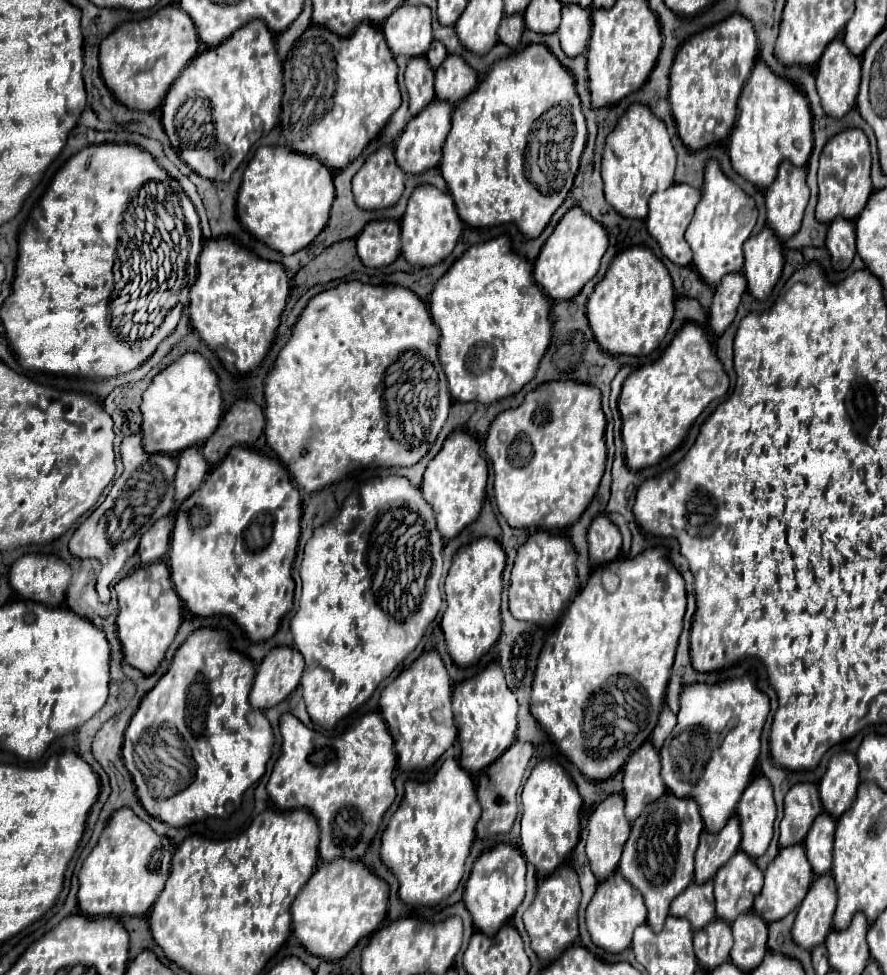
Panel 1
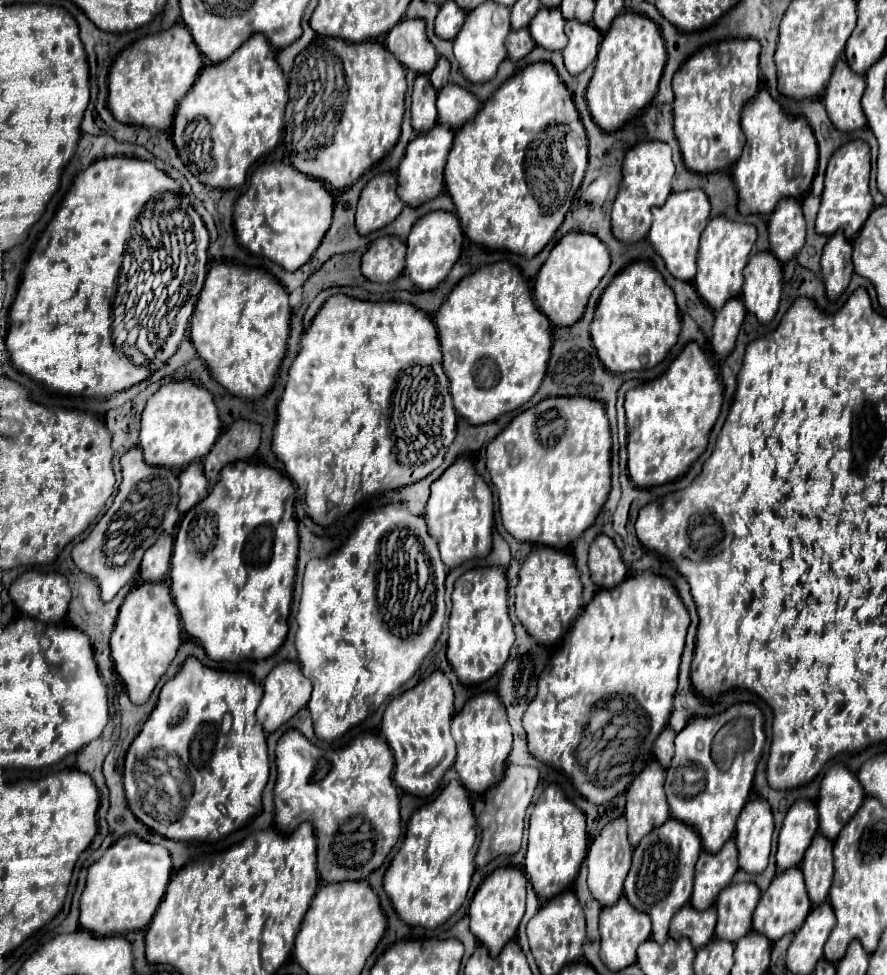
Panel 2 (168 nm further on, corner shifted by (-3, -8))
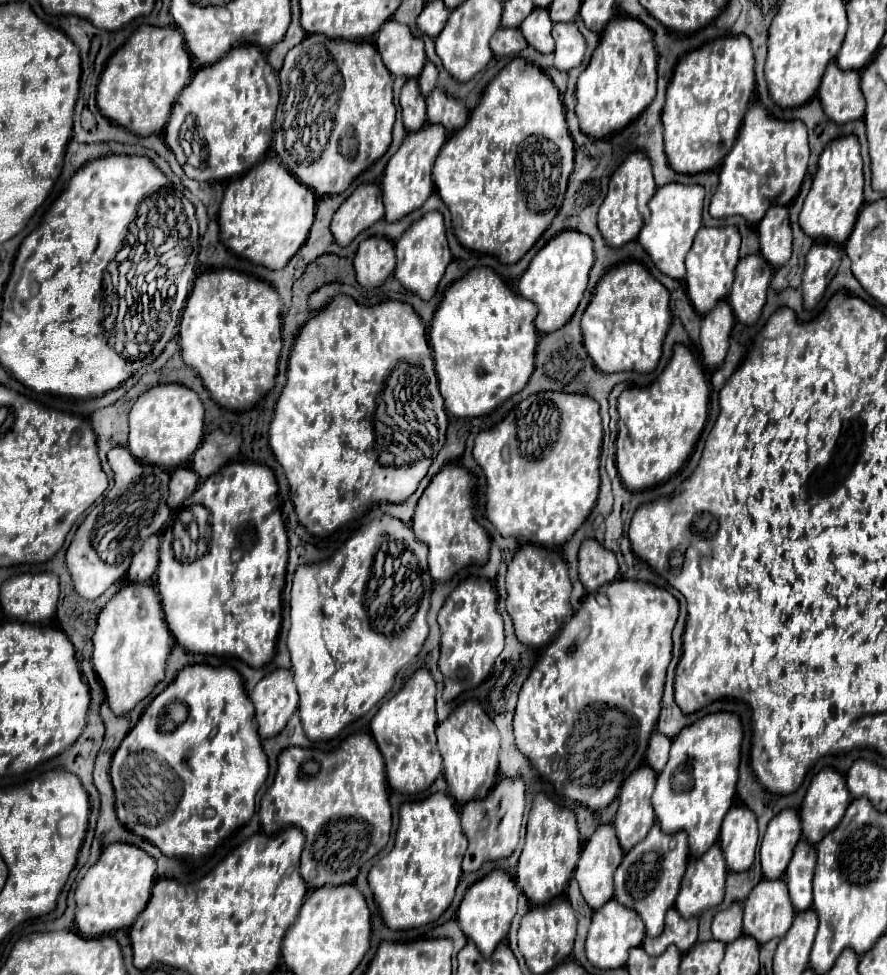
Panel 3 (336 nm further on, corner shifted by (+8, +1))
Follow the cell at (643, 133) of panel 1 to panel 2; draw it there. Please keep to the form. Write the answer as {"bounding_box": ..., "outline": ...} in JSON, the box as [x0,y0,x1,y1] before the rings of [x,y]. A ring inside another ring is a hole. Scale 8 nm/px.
{"bounding_box":[612,140,674,242],"outline":[[[648,140],[634,144],[622,162],[622,180],[618,186],[616,200],[612,204],[612,232],[624,242],[636,242],[648,234],[652,220],[652,206],[660,206],[672,194],[674,162],[666,142]]]}

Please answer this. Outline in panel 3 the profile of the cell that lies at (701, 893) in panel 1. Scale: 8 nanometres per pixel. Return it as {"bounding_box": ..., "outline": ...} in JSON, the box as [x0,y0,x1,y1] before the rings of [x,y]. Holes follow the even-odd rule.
{"bounding_box":[643,909,697,957],"outline":[[[671,909],[665,917],[665,931],[655,937],[645,937],[643,949],[647,955],[657,957],[661,955],[669,945],[675,945],[681,953],[687,953],[697,941],[697,919],[683,919],[675,909]]]}

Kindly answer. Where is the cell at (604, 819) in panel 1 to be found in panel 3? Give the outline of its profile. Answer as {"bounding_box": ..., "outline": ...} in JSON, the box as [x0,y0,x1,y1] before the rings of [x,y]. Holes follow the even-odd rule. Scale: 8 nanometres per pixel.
{"bounding_box":[575,825,625,911],"outline":[[[601,825],[601,827],[597,827],[597,831],[593,833],[593,837],[587,841],[587,845],[585,845],[583,853],[581,853],[581,859],[577,863],[575,879],[579,883],[579,889],[581,889],[583,899],[587,901],[587,905],[593,911],[601,909],[609,899],[613,899],[613,891],[615,891],[615,887],[613,887],[613,873],[619,867],[623,855],[625,853],[619,847],[619,841],[615,837],[613,825]]]}

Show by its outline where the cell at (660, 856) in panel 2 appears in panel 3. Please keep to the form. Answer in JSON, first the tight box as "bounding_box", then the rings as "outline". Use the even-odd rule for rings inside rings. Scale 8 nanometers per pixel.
{"bounding_box":[615,823,687,937],"outline":[[[655,823],[647,837],[637,843],[633,851],[625,853],[621,865],[615,871],[615,899],[641,915],[649,937],[661,935],[665,927],[665,913],[675,905],[687,859],[687,835],[681,831],[667,835],[661,831],[659,823]]]}

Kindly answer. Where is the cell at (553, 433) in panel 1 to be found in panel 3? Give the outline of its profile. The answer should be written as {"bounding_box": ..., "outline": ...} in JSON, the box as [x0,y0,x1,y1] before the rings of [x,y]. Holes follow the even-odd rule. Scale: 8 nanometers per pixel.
{"bounding_box":[473,393,603,547],"outline":[[[537,393],[521,401],[501,423],[497,423],[489,431],[481,431],[475,439],[473,457],[479,463],[479,467],[485,473],[487,489],[485,489],[485,517],[495,525],[495,529],[503,537],[515,537],[525,543],[541,545],[541,547],[559,547],[565,541],[573,537],[573,533],[583,525],[583,521],[589,517],[591,509],[595,507],[597,493],[599,493],[599,455],[601,455],[601,439],[603,439],[603,427],[601,427],[601,415],[599,415],[599,403],[587,395],[573,395],[573,393]]]}

